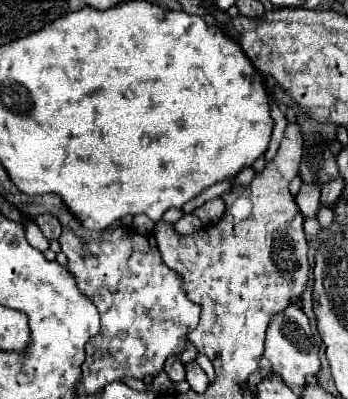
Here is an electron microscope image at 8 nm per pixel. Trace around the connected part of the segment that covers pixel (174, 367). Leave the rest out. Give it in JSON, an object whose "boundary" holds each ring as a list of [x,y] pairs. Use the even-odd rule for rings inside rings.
{"boundary":[[[179,357],[167,359],[167,363],[165,363],[165,373],[167,373],[169,379],[175,381],[175,383],[183,381],[183,379],[185,379],[185,367],[183,367],[181,359],[179,359]]]}

